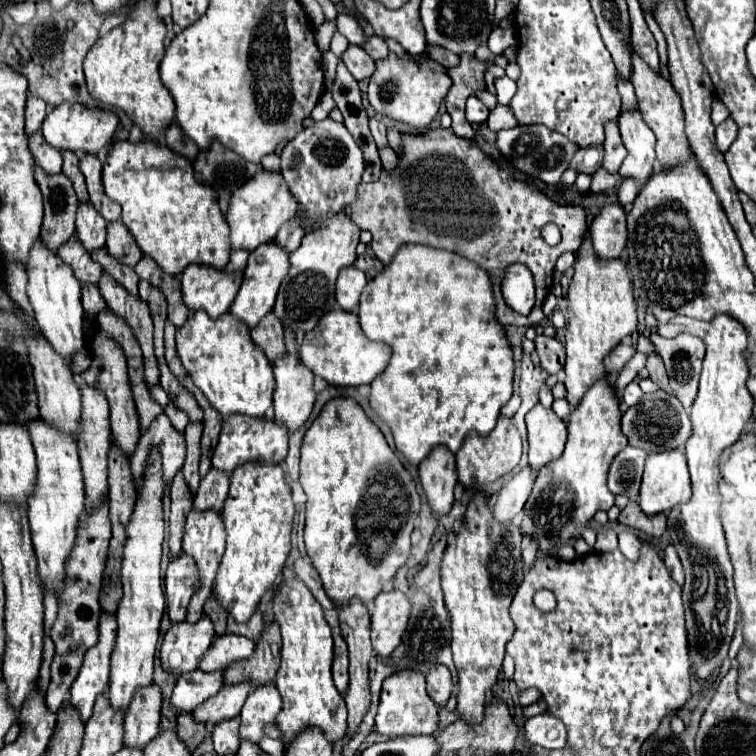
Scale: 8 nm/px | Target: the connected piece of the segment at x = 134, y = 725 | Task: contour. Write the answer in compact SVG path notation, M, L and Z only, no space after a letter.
M155 684L141 688L133 696L129 714L125 714L125 738L123 744L131 750L143 750L159 732L161 718L161 692Z

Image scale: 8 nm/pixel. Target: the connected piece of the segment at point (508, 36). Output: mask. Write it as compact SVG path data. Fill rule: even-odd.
M495 28L491 32L491 36L489 36L489 42L487 42L487 46L489 46L489 50L493 54L503 54L509 46L515 46L515 44L517 44L515 28L507 28L507 30Z

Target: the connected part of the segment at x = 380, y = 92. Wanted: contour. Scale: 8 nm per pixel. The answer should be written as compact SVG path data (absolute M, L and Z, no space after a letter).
M389 54L387 60L379 60L375 74L369 80L367 98L373 110L385 114L395 122L403 122L411 128L427 128L431 120L437 116L441 100L447 96L451 88L451 80L437 62L413 62L409 58L399 58L397 54Z

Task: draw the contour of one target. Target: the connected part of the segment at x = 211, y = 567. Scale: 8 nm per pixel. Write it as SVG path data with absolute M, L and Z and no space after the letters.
M191 512L187 516L187 524L185 524L185 536L183 536L183 552L187 556L191 556L199 568L199 586L189 602L189 608L187 608L187 622L189 624L195 624L197 620L203 618L203 604L207 602L207 598L211 596L211 590L213 590L213 580L217 576L217 570L219 570L219 564L221 564L221 556L223 556L223 550L225 550L225 528L223 528L223 522L221 522L221 516L217 512L203 512L203 514L197 514L197 512Z

